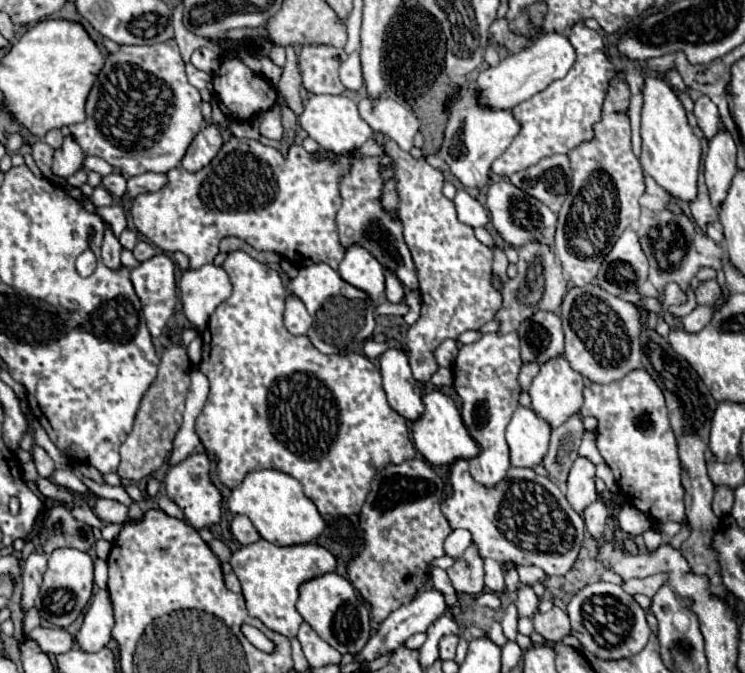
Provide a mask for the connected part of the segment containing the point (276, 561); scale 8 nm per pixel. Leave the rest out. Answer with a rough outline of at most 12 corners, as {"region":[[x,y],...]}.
{"region":[[316,543],[240,547],[230,565],[248,613],[292,639],[298,589],[334,571]]}

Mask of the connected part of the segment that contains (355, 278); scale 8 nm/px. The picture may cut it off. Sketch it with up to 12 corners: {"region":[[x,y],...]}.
{"region":[[362,245],[346,249],[338,273],[364,289],[380,315],[406,315],[384,301],[382,265]]}

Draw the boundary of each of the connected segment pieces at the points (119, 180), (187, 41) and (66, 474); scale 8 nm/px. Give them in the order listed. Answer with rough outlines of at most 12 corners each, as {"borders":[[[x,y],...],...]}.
{"borders":[[[108,175],[102,179],[110,193],[124,195],[126,179],[122,175]],[[182,3],[174,7],[174,41],[183,61],[190,61],[204,39],[182,25]],[[56,471],[52,481],[82,495],[90,489],[74,471]]]}

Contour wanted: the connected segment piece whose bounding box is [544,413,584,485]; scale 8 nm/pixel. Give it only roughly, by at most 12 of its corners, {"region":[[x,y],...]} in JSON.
{"region":[[580,413],[552,429],[544,457],[552,481],[564,485],[584,437]]}

